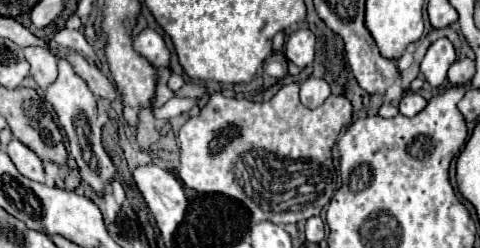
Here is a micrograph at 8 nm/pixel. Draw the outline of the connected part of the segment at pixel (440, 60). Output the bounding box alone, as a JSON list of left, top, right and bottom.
[421,38,457,86]

